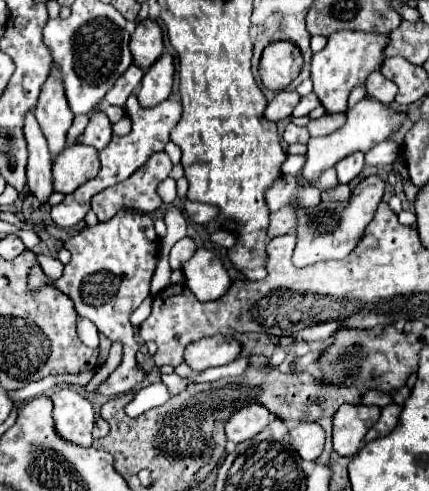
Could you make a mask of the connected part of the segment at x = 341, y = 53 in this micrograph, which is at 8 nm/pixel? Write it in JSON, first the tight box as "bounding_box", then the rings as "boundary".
{"bounding_box":[311,31,389,113],"boundary":[[[335,31],[329,35],[329,41],[321,53],[313,53],[311,61],[311,81],[315,95],[327,113],[337,113],[347,109],[347,99],[351,91],[359,85],[365,85],[367,77],[373,71],[381,71],[383,51],[389,45],[389,35],[365,33],[365,31]]]}

